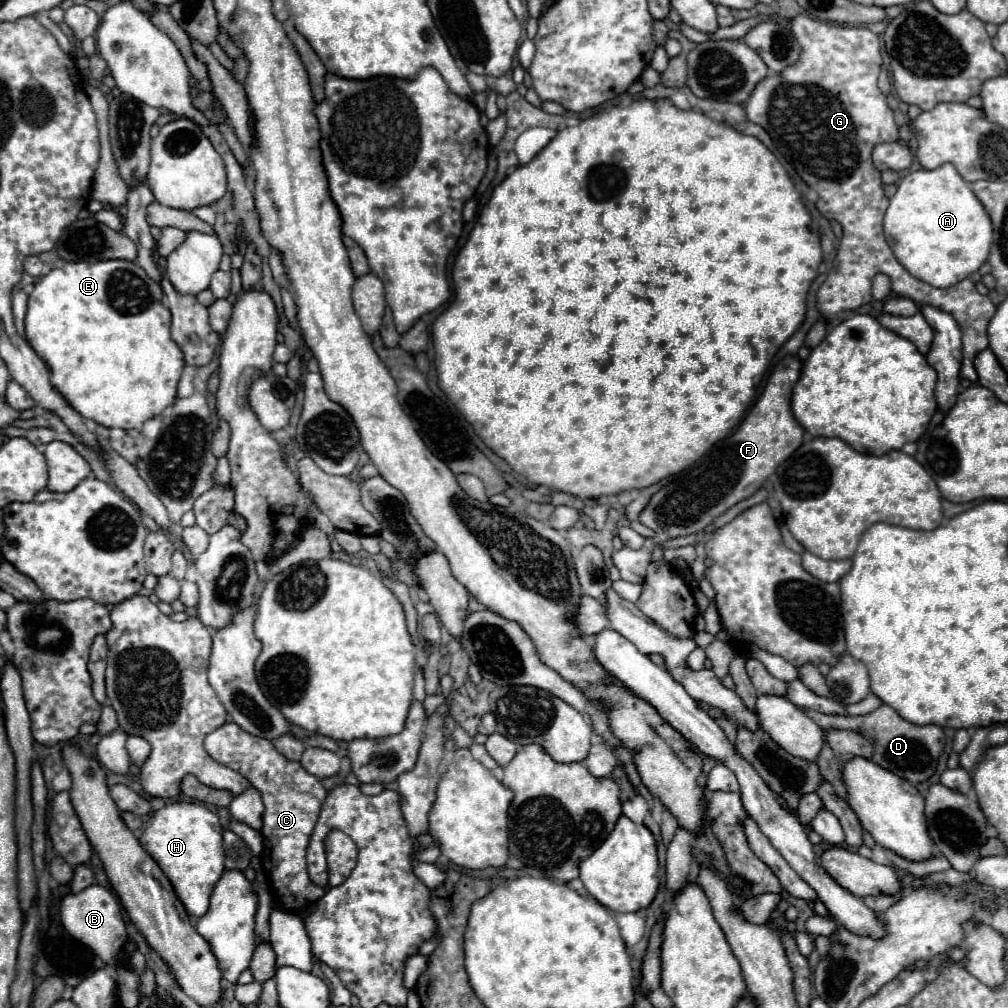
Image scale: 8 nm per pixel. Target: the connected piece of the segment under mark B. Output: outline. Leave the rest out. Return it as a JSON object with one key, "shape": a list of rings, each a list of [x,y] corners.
{"shape":[[[89,885],[87,889],[83,889],[79,893],[71,893],[71,895],[63,897],[61,923],[73,939],[77,939],[83,945],[87,945],[89,949],[93,949],[105,963],[119,965],[117,957],[119,957],[119,951],[123,949],[123,945],[127,943],[127,931],[125,931],[119,903],[105,887]]]}

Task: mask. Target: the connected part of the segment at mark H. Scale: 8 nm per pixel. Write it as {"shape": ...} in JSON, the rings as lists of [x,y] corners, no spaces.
{"shape":[[[171,803],[151,815],[151,823],[139,837],[143,849],[157,861],[161,871],[171,881],[177,897],[187,913],[201,917],[209,909],[209,897],[225,871],[223,859],[223,827],[217,813],[201,803]]]}

